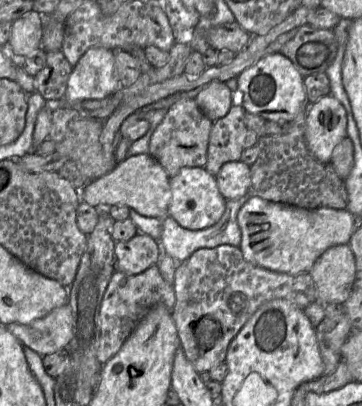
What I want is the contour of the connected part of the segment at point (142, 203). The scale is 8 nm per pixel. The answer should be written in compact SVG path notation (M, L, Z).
M150 154L134 155L118 163L110 173L89 181L80 190L80 199L100 209L122 204L142 216L163 219L168 215L172 197L170 179L166 170Z

